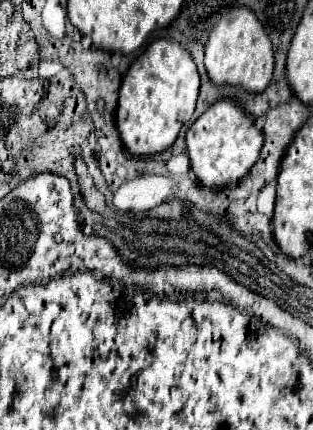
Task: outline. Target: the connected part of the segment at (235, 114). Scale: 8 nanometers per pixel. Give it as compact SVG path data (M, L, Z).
M231 99L213 103L187 131L187 155L191 159L191 171L195 173L197 181L203 187L225 187L233 181L243 179L249 173L249 169L255 165L255 161L259 159L261 145L263 145L263 133L255 127L253 119L249 119Z

